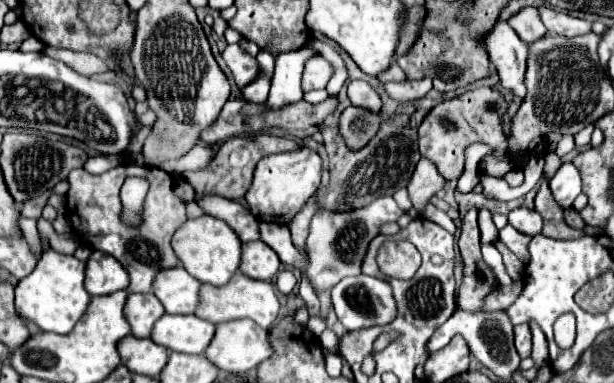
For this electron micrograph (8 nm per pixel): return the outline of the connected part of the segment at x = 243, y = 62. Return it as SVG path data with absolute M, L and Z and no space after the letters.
M228 44L226 50L222 52L222 58L228 64L234 80L238 82L238 88L244 88L258 74L256 58L246 54L238 44Z

